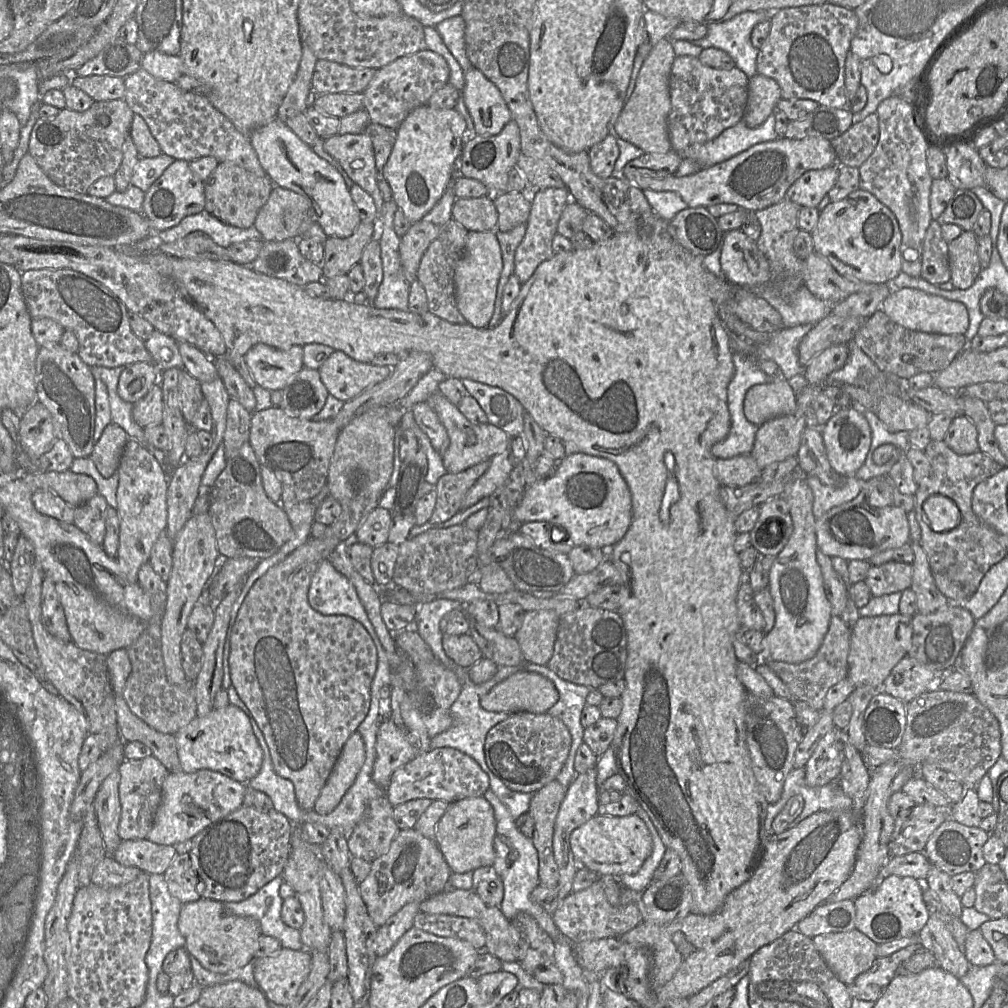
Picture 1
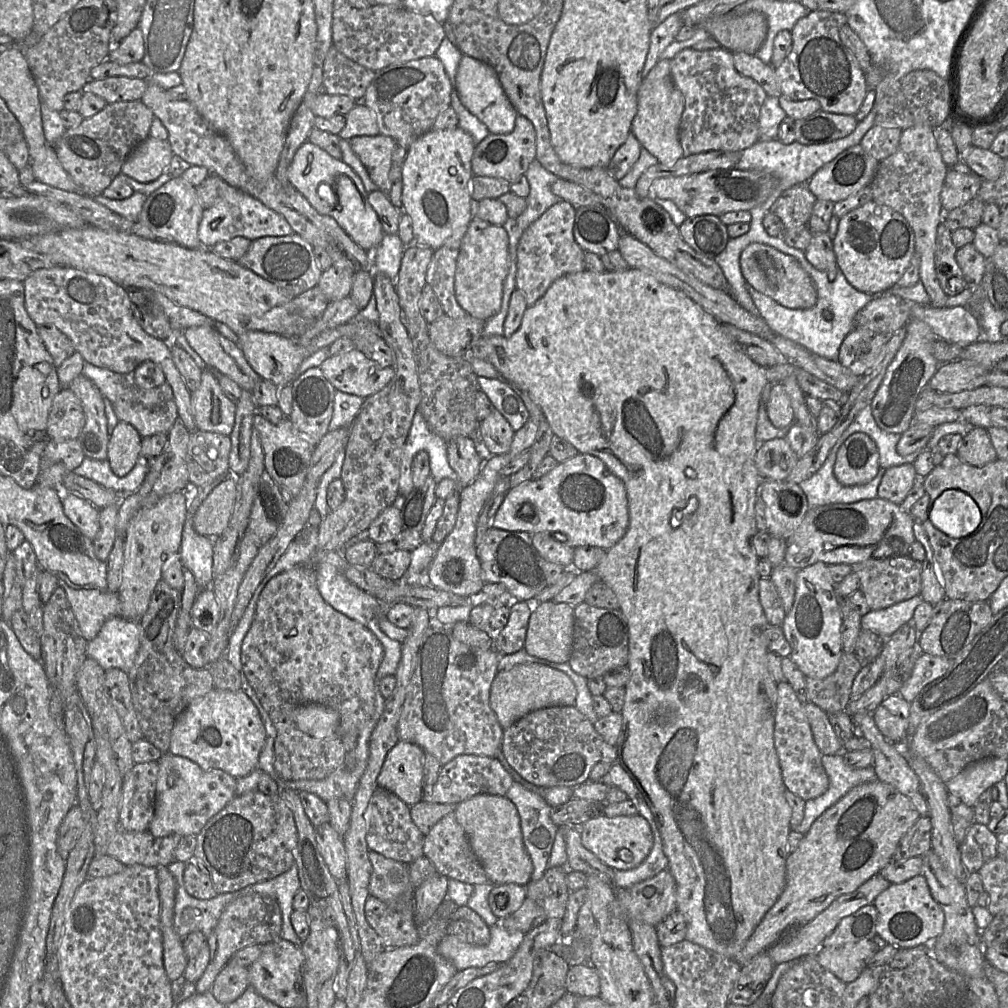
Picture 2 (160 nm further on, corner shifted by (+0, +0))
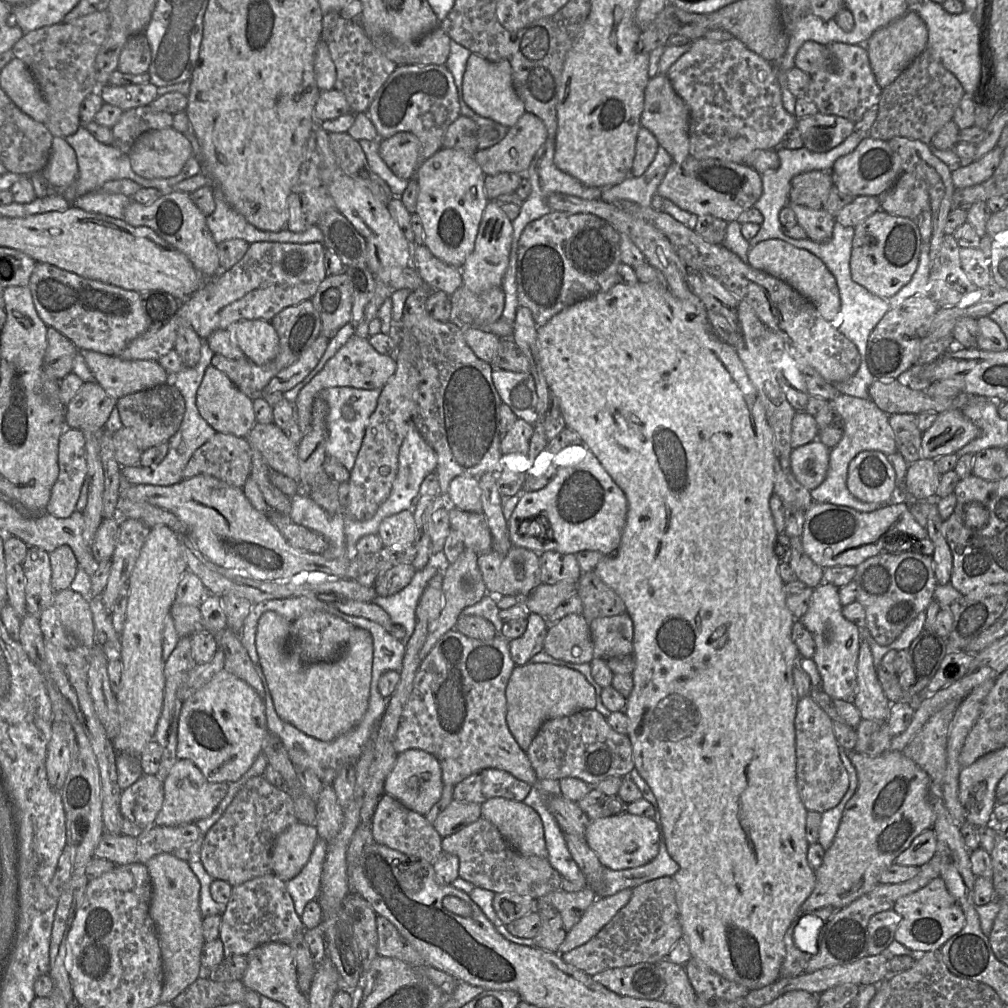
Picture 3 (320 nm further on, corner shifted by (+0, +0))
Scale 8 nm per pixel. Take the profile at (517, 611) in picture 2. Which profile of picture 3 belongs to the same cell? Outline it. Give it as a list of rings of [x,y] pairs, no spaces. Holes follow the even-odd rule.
[[[537,613],[527,617],[527,628],[520,637],[509,640],[509,651],[516,665],[524,665],[537,653],[543,651],[547,632],[545,618]]]

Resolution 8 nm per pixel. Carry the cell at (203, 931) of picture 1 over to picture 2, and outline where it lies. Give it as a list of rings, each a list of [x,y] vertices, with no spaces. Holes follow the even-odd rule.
[[[229,961],[217,976],[211,992],[221,1004],[227,1006],[241,997],[249,986],[249,968]]]

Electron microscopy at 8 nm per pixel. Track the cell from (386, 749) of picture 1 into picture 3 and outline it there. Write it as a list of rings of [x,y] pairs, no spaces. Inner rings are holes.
[[[409,749],[399,753],[383,788],[386,794],[398,799],[406,807],[426,815],[442,796],[443,778],[440,762],[433,754],[420,749]]]

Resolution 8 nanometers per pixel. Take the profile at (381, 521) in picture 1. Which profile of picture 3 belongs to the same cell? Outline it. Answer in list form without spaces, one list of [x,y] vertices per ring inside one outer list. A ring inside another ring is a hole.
[[[404,510],[385,518],[377,532],[384,546],[413,544],[416,534],[415,519],[411,510]]]

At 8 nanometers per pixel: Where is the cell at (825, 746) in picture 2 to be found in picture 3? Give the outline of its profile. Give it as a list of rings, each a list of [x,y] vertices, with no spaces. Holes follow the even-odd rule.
[[[844,748],[842,750],[856,768],[858,787],[845,805],[838,830],[832,844],[825,851],[821,865],[815,869],[815,887],[802,904],[800,914],[828,906],[841,909],[870,892],[880,883],[882,871],[894,863],[896,857],[910,846],[914,838],[926,829],[931,829],[934,823],[934,812],[928,802],[929,776],[903,752],[888,751],[871,757],[854,749],[848,752]]]

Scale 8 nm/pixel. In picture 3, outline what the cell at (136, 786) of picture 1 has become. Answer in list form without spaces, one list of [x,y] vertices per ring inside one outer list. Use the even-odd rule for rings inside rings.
[[[143,774],[122,791],[121,813],[124,819],[141,827],[154,824],[164,802],[164,787],[157,775]]]

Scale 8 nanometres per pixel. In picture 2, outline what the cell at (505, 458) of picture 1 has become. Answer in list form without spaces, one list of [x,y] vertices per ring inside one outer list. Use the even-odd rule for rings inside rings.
[[[529,419],[523,428],[515,433],[511,448],[507,453],[487,457],[477,478],[466,486],[460,486],[462,489],[460,490],[460,502],[456,523],[443,543],[437,548],[436,555],[426,574],[426,582],[428,584],[437,589],[463,597],[470,597],[478,594],[482,590],[484,580],[482,578],[475,544],[478,517],[497,481],[501,478],[501,470],[515,457],[533,445],[538,429],[539,424]]]

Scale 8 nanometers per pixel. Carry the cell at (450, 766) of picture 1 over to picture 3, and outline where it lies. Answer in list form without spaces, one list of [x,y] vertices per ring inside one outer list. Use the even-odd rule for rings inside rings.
[[[487,768],[474,773],[453,788],[452,798],[456,802],[483,803],[490,798],[501,797],[523,801],[531,790],[531,785],[511,773]]]

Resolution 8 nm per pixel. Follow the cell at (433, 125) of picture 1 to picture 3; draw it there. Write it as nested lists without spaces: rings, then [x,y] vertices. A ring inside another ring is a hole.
[[[440,148],[416,170],[416,211],[422,221],[424,244],[446,264],[460,268],[473,251],[483,212],[489,203],[485,193],[486,174],[474,158],[462,149]]]

